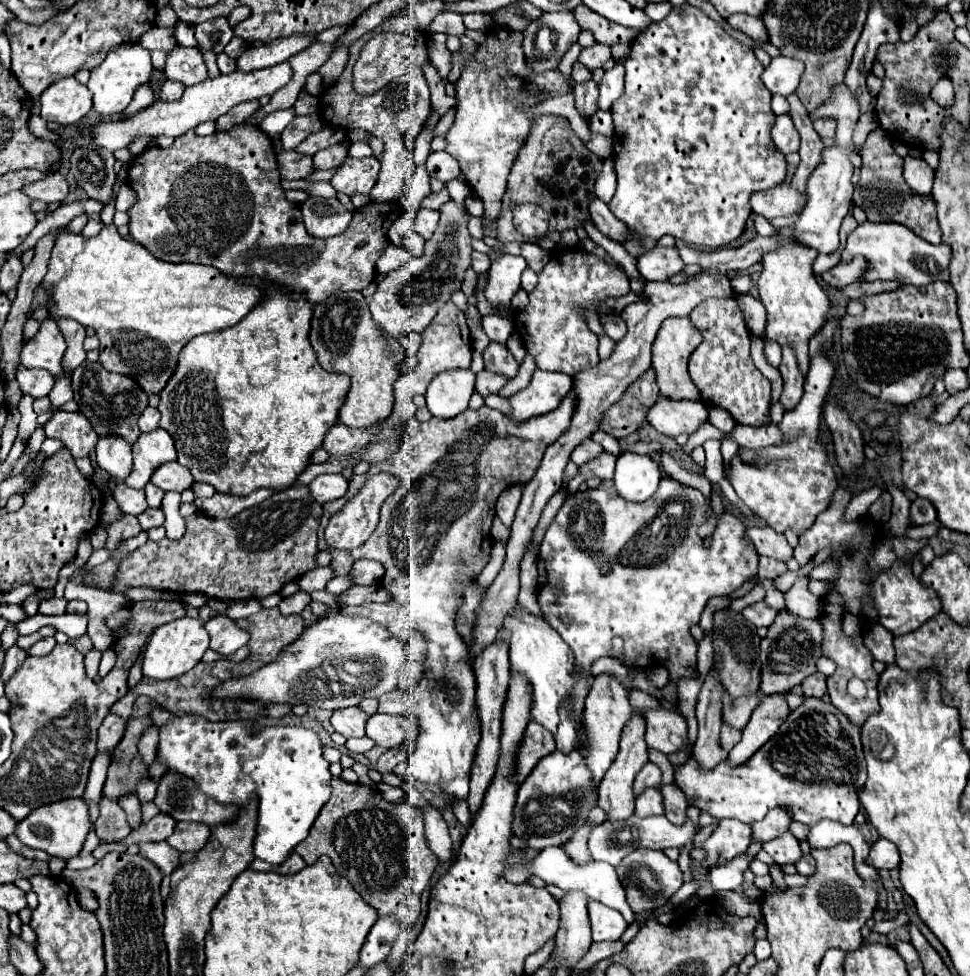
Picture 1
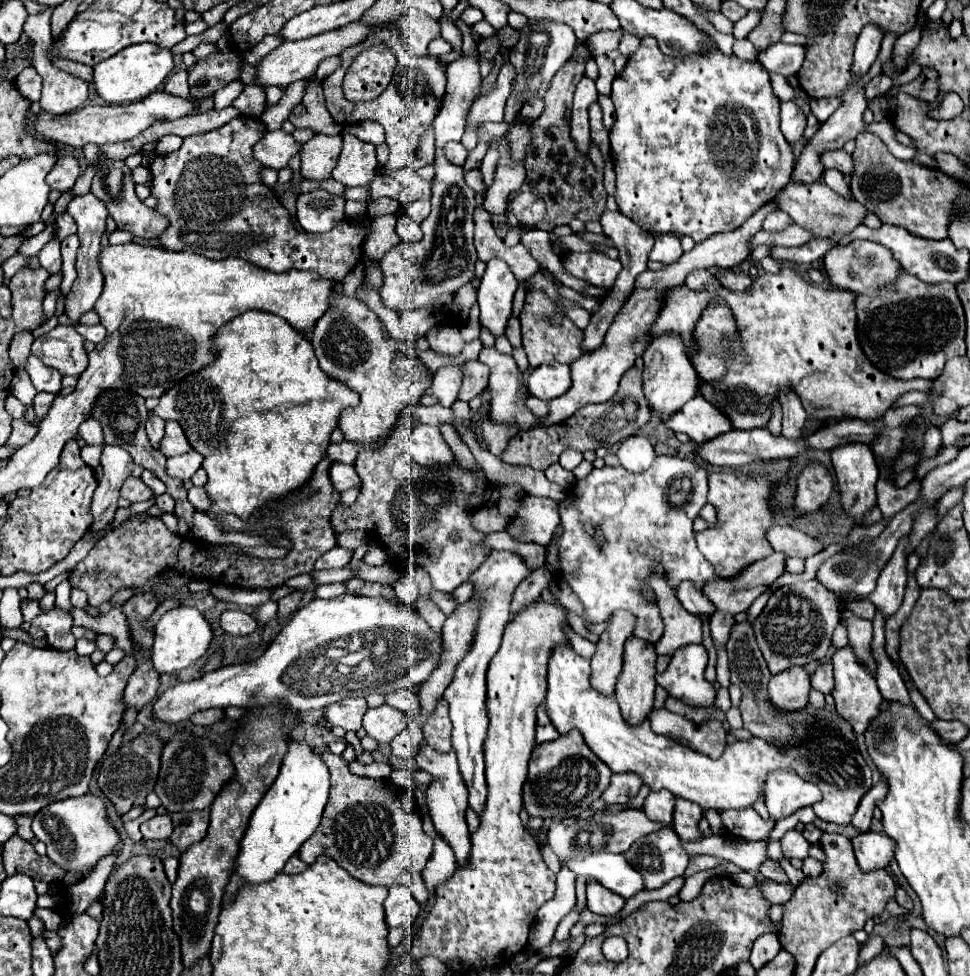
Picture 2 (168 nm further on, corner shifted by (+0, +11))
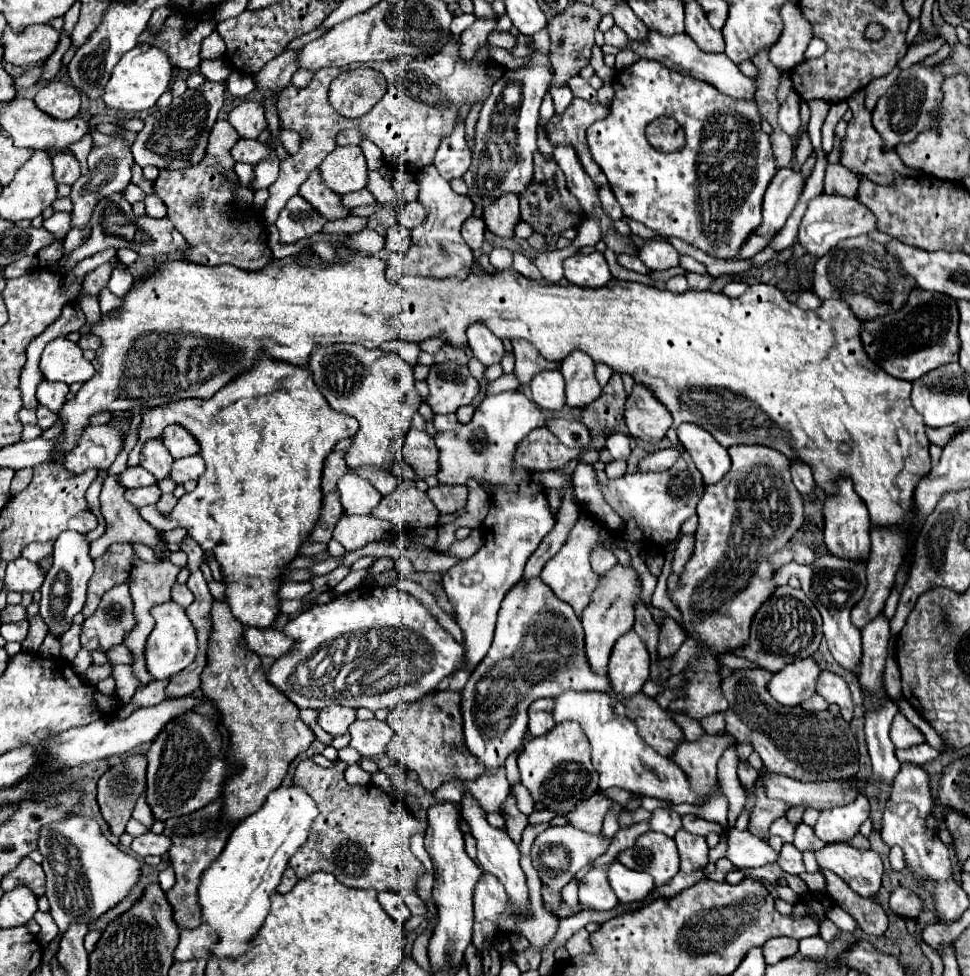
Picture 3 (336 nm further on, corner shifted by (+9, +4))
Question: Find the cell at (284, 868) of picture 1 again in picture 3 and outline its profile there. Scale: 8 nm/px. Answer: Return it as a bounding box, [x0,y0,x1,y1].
[277,867,297,893]

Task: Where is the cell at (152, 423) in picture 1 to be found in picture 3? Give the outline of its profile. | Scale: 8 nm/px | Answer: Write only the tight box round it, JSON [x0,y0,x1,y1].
[139,439,173,481]

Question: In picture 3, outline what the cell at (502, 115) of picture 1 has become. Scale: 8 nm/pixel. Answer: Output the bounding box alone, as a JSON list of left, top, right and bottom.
[483,195,519,237]

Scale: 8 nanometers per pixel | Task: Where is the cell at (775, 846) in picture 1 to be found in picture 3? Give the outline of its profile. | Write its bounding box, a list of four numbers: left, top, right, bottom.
[777,843,805,875]

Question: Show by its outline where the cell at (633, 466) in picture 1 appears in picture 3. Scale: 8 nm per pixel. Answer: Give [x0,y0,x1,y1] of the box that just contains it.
[607,431,631,461]

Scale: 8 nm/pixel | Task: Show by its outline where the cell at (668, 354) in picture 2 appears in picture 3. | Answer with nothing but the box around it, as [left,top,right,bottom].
[625,383,673,443]

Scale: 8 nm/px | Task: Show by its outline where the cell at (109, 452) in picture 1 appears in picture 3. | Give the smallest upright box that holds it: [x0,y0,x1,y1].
[39,531,93,637]

